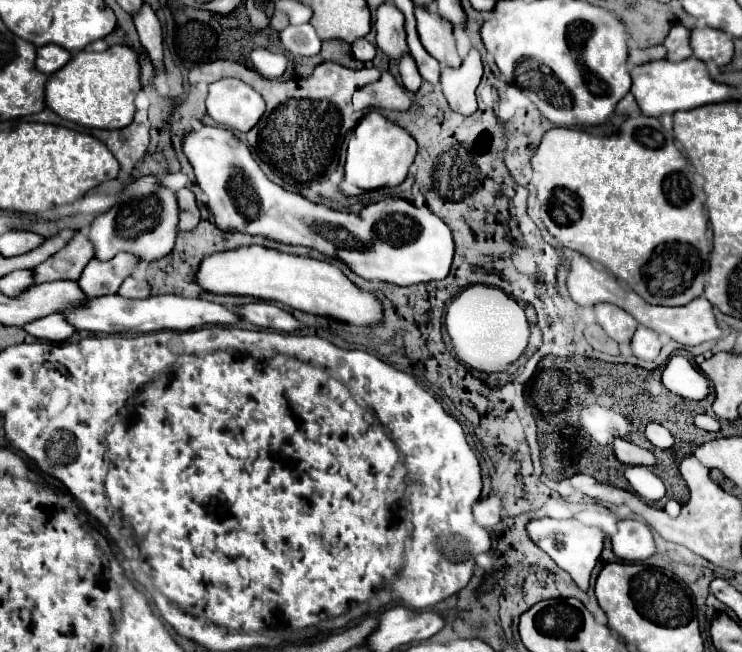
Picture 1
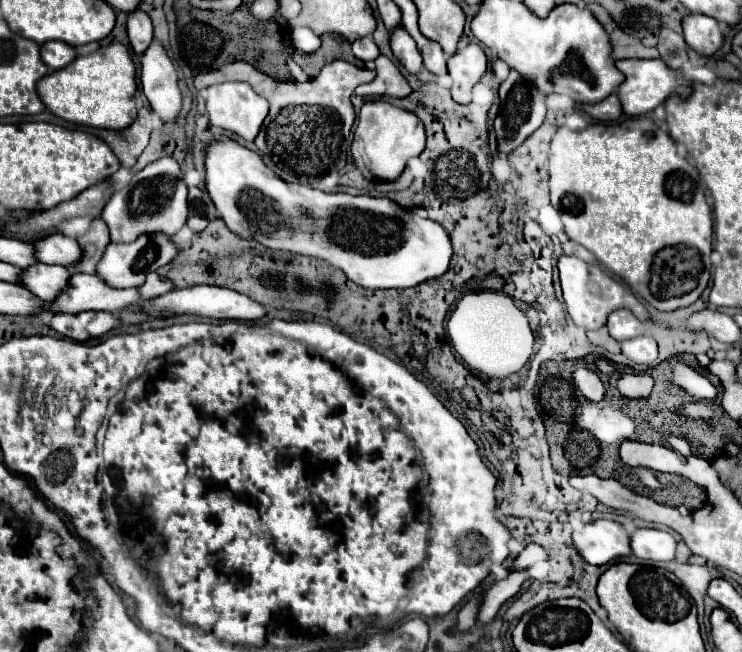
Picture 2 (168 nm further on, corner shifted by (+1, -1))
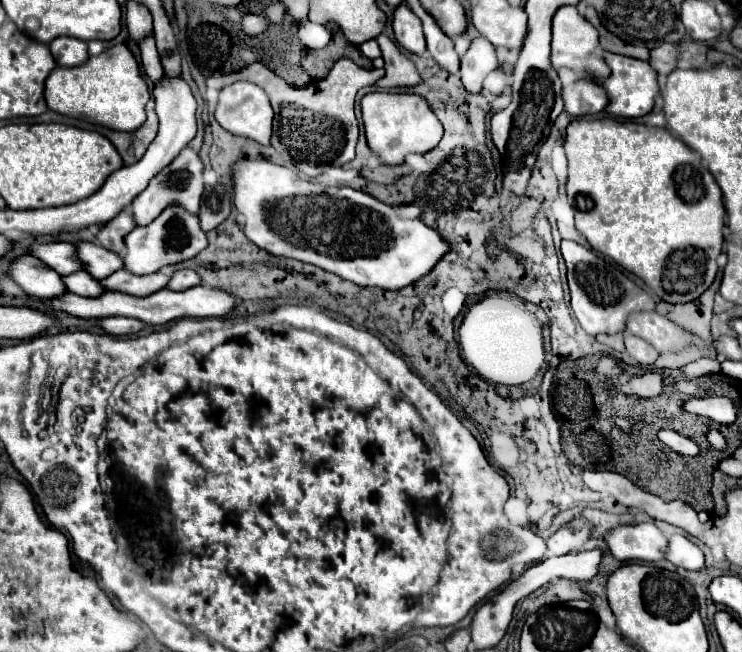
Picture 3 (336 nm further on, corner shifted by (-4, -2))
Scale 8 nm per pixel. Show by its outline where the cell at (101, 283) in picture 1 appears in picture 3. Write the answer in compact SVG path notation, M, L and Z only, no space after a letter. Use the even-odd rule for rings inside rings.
M170 206L166 208L156 220L152 220L148 226L144 228L134 228L126 238L126 252L122 256L124 260L124 268L136 276L144 276L144 274L154 274L158 272L162 266L166 264L180 264L184 260L194 258L200 250L204 250L208 246L206 242L206 234L200 230L198 226L198 216L188 214L186 210L178 208L178 206Z

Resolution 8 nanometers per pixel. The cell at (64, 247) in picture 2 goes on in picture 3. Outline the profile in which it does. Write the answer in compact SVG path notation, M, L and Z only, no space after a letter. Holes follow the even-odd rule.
M76 242L76 256L80 260L80 266L94 278L106 278L112 272L122 268L122 258L114 252L108 252L106 248L92 244L92 242Z

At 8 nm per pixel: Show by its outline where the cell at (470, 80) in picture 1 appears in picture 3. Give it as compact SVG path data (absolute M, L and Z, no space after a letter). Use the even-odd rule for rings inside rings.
M482 36L472 40L468 52L460 58L460 80L466 92L478 94L484 78L492 70L496 70L496 66L498 66L498 60L496 60L494 46Z

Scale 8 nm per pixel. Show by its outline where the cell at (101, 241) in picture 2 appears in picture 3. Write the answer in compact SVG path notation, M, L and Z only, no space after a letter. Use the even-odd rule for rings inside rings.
M122 210L114 220L110 220L108 224L104 224L100 228L100 232L96 234L96 240L102 248L108 248L110 252L116 252L118 256L124 254L124 236L134 230L134 218L130 210Z

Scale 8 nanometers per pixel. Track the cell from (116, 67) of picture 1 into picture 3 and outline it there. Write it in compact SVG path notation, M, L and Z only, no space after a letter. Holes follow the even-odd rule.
M116 44L98 56L90 56L82 66L56 66L46 80L44 98L48 108L58 114L106 126L110 130L134 132L146 120L144 108L150 100L150 92L132 52L124 44Z

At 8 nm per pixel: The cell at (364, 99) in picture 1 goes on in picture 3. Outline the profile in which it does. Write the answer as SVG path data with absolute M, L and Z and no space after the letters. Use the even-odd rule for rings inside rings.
M380 36L378 38L382 58L384 58L384 70L386 76L376 82L378 88L400 88L400 86L416 86L420 82L420 74L416 66L398 50L398 46L388 38Z

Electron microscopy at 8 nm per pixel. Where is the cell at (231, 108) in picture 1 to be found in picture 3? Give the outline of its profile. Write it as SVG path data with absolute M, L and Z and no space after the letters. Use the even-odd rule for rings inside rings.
M234 82L226 88L222 88L220 100L216 106L216 120L230 134L244 136L244 138L250 138L250 140L256 140L256 142L268 146L270 134L272 134L272 118L274 118L274 114L272 114L270 100L260 86L256 86L252 82Z

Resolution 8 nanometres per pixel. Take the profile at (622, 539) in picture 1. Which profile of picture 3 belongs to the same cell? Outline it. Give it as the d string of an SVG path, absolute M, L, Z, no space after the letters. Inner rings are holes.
M680 534L668 536L664 558L686 570L700 570L704 566L702 550L696 544L692 544L686 536L680 536Z

